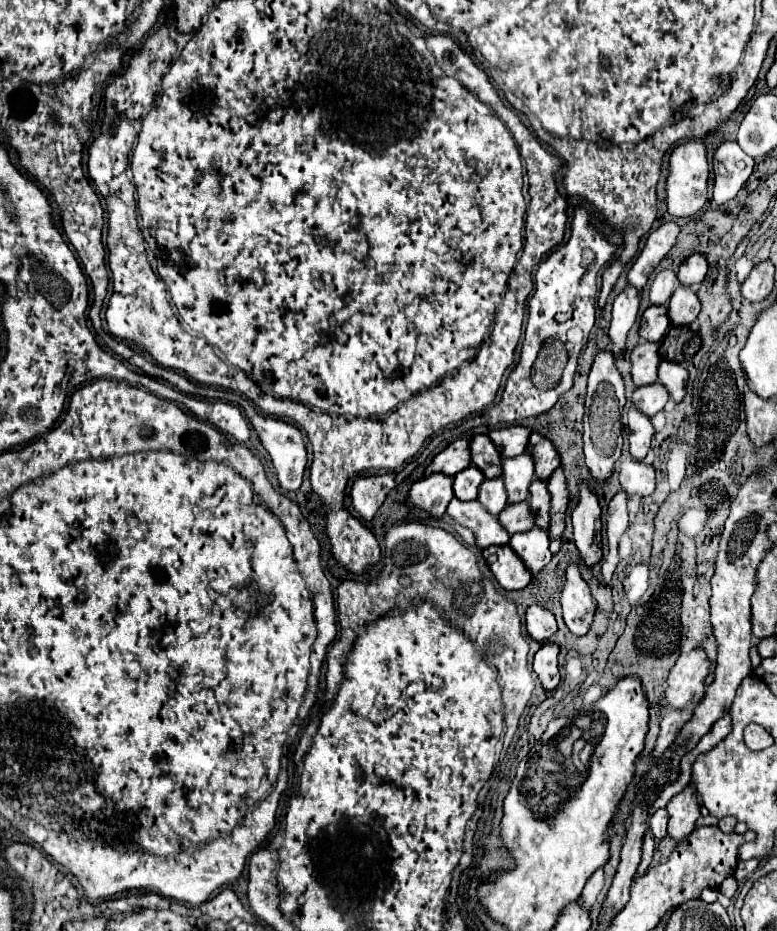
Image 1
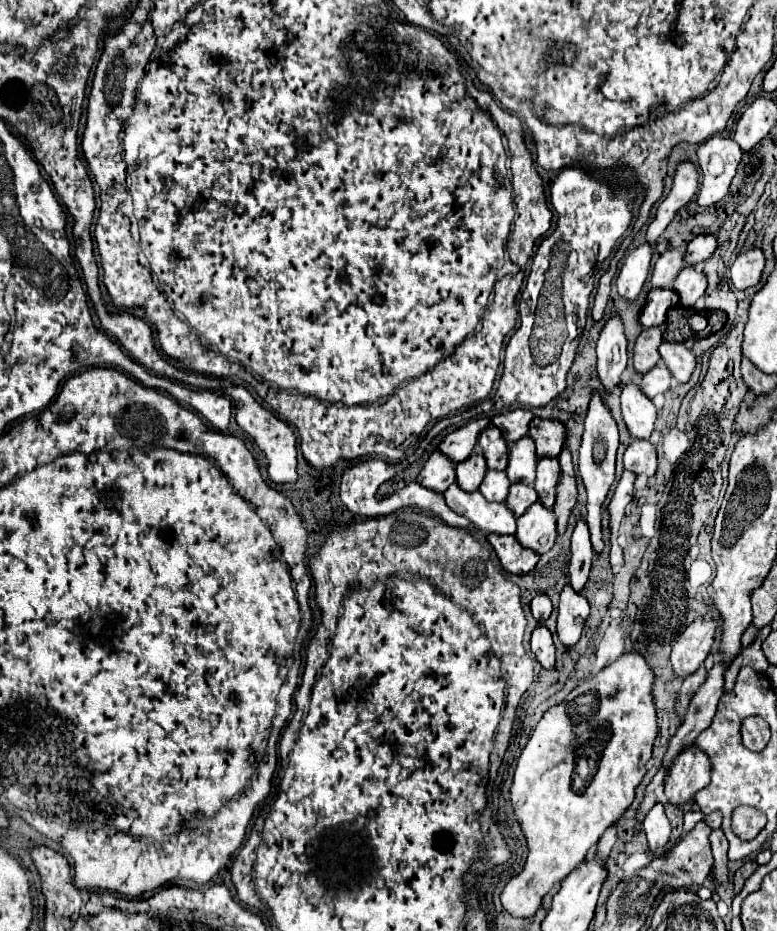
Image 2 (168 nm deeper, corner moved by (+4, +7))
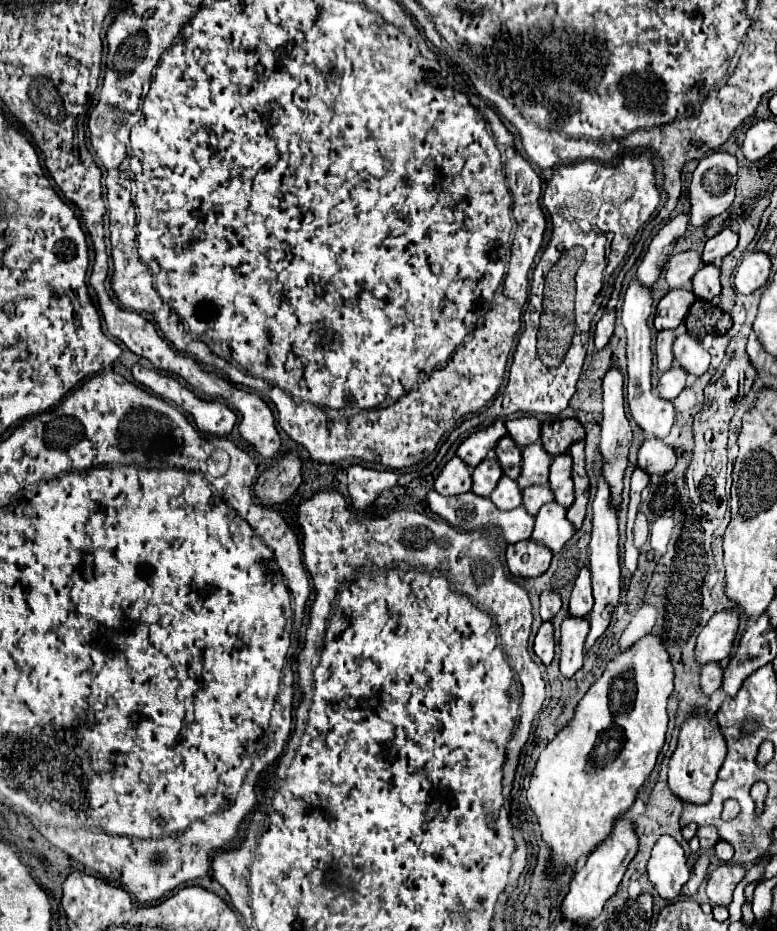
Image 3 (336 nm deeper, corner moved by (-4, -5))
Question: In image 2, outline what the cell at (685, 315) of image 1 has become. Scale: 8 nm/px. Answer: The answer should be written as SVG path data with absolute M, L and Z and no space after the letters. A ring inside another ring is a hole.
M686 266L674 280L674 292L678 292L682 308L692 308L696 300L704 296L704 290L706 290L706 276L696 266Z

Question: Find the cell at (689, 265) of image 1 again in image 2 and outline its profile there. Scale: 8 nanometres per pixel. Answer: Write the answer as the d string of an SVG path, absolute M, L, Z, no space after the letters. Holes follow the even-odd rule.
M712 234L698 236L698 238L694 238L694 240L688 244L684 262L686 262L688 266L702 264L704 260L708 260L708 256L710 256L714 250L716 250L716 236L712 236Z

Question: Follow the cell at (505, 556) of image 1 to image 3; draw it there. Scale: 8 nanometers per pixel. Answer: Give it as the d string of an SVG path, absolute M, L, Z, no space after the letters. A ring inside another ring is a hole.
M522 540L508 546L506 560L514 576L534 578L540 576L550 566L552 550L534 540Z

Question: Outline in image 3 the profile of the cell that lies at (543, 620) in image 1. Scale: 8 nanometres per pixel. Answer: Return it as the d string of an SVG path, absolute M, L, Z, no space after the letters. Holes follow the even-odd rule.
M542 592L540 594L540 616L542 620L552 620L556 616L556 612L560 610L562 602L560 602L560 596L558 592Z

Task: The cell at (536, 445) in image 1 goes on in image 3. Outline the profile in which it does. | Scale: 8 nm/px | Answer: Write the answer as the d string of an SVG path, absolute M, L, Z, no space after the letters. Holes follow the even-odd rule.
M576 418L544 422L540 432L544 450L552 456L556 456L558 452L566 452L574 440L582 440L582 438L584 438L584 426Z

